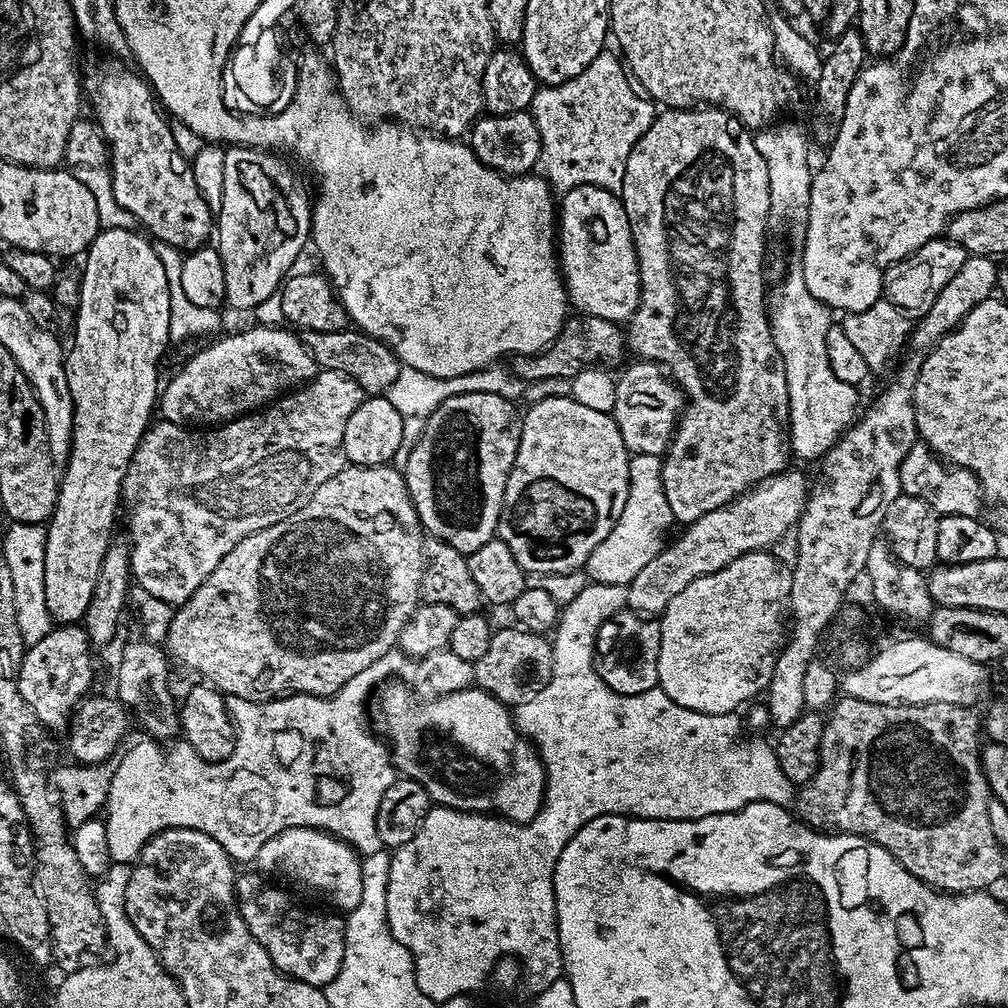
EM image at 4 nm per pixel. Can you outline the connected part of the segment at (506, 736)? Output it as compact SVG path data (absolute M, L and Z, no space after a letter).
M396 682L385 683L379 689L380 709L374 712L375 727L378 732L378 727L380 727L381 733L379 732L379 735L383 737L390 749L391 759L397 773L421 784L433 805L440 805L444 808L457 808L459 812L478 812L481 814L493 812L503 819L513 820L516 824L526 824L540 813L540 804L544 800L544 764L540 761L540 754L536 751L532 741L521 736L520 731L517 730L513 713L502 702L498 702L498 698L494 698L490 693L483 692L482 689L473 686L463 688L457 692L447 692L444 696L432 696L427 698L428 700L419 700L406 685L392 683Z

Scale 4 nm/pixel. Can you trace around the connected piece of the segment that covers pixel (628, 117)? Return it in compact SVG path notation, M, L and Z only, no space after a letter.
M611 51L600 52L582 74L566 82L537 87L532 99L530 111L540 135L538 168L557 193L587 184L620 193L626 158L658 114L657 105L638 91L621 57Z

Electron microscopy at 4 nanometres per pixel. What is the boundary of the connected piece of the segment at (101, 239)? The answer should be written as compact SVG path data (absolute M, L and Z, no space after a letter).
M106 228L101 230L89 246L82 260L82 282L80 283L80 302L74 309L76 315L76 333L72 336L72 348L67 349L64 365L66 366L66 382L70 382L70 398L74 402L74 422L72 423L72 446L68 450L66 463L68 469L63 469L58 480L56 494L56 508L52 511L51 520L46 524L44 537L44 589L46 590L46 606L53 621L57 625L75 624L83 621L86 606L90 606L90 598L94 594L94 582L98 582L98 570L102 570L102 558L106 554L111 542L114 529L112 523L116 520L116 507L121 507L124 479L128 463L132 461L134 450L144 436L148 425L154 416L154 409L158 404L158 385L161 383L160 372L156 367L164 356L164 351L170 348L168 335L170 334L170 292L166 270L162 262L158 262L153 241L147 235L131 228Z

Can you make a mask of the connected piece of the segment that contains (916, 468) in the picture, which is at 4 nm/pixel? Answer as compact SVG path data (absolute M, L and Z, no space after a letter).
M923 442L913 444L900 463L900 491L906 495L921 499L933 509L937 517L974 516L979 517L982 493L980 482L975 474L965 468L957 468L940 459Z

